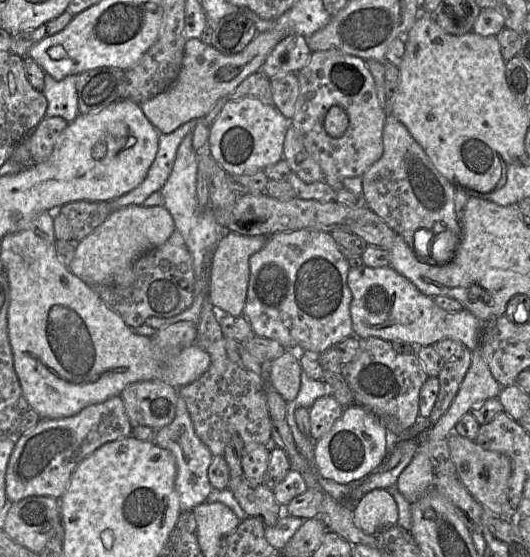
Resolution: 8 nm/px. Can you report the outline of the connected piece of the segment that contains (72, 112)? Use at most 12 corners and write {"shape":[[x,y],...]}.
{"shape":[[45,73],[45,117],[70,123],[80,114],[77,75]]}

